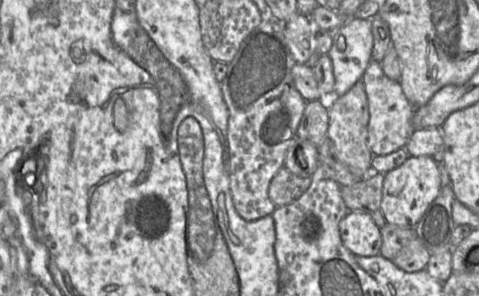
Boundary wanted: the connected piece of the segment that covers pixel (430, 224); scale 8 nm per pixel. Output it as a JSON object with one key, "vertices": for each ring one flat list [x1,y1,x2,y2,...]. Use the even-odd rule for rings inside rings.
{"vertices":[[452,185,441,186,438,196,414,227,416,236,431,255,452,249,450,239,456,227,452,217,454,199]]}

